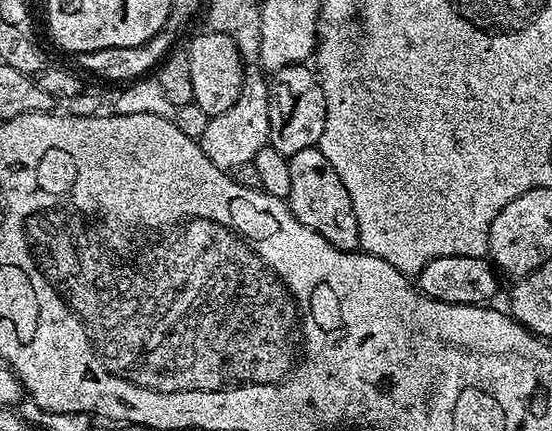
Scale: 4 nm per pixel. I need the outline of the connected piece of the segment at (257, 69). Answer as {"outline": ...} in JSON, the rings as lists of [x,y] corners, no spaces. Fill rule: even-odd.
{"outline":[[[256,17],[238,21],[235,29],[237,47],[242,59],[249,65],[245,67],[245,82],[241,85],[239,100],[227,108],[225,114],[212,115],[203,131],[203,136],[199,140],[202,152],[219,169],[232,172],[239,168],[239,164],[247,164],[253,161],[255,152],[259,148],[269,145],[269,129],[271,120],[269,119],[269,84],[266,71],[260,65],[253,64],[259,59],[259,40],[261,39],[261,24]]]}

